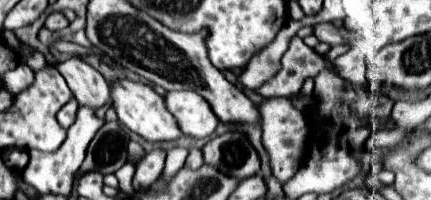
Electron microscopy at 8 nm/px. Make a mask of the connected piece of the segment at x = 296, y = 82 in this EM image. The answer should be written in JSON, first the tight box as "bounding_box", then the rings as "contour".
{"bounding_box":[255,36,337,98],"contour":[[[293,36],[287,52],[281,56],[279,72],[263,86],[259,86],[255,92],[261,94],[263,98],[293,96],[301,90],[307,78],[315,78],[319,72],[327,68],[331,68],[331,72],[337,72],[335,64],[329,58],[319,56],[315,50],[305,46],[301,38]]]}

